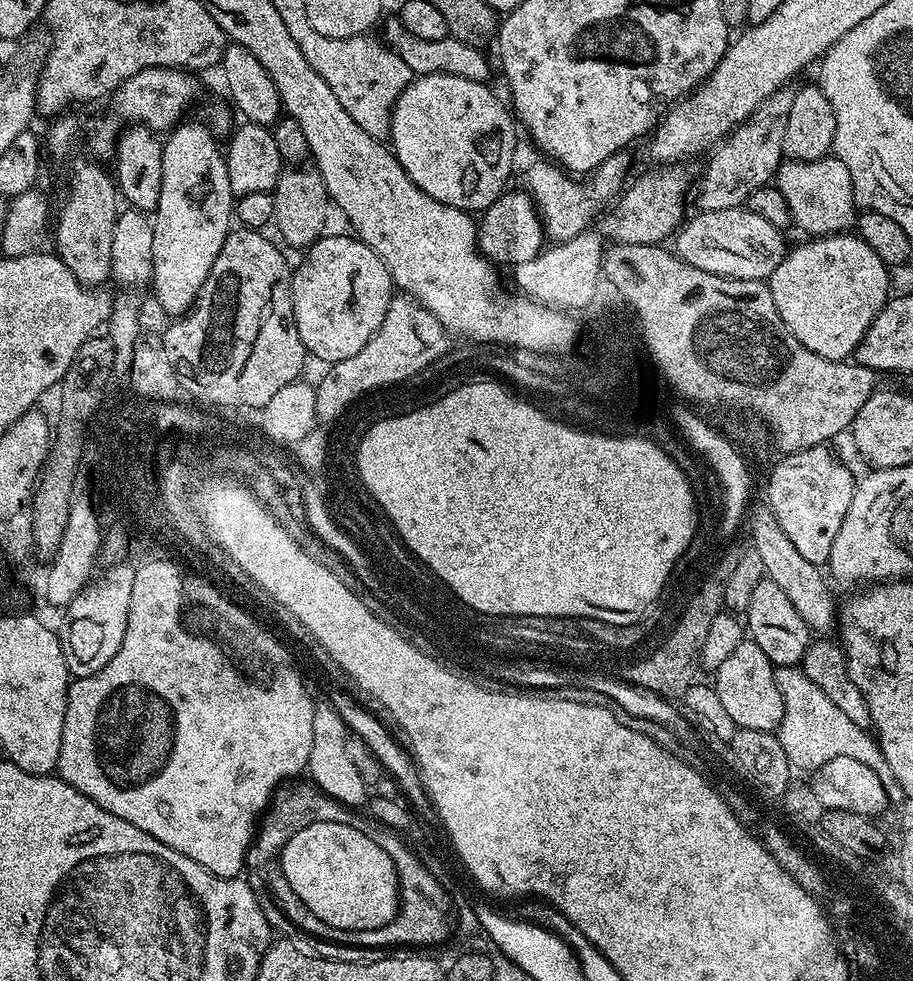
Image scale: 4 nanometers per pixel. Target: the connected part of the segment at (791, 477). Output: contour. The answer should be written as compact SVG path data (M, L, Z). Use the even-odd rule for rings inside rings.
M831 447L804 448L801 452L789 452L779 457L780 461L768 476L767 507L778 518L778 526L786 530L786 538L806 558L806 562L827 565L830 546L838 538L838 529L850 510L850 498L854 498L857 477L831 452Z

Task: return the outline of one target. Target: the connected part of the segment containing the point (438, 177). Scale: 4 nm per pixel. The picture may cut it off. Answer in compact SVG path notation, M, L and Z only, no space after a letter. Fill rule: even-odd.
M439 72L438 74L430 74L429 76L417 76L404 93L397 98L391 117L391 133L390 147L396 153L398 162L402 166L402 170L406 170L406 174L414 182L414 186L418 186L426 194L430 194L430 198L434 198L438 202L442 202L446 206L454 206L461 208L469 214L479 214L496 201L500 195L509 187L508 175L512 172L512 159L516 156L516 128L514 116L511 111L488 89L489 85L485 82L470 82L470 78L458 78L454 74L446 74Z

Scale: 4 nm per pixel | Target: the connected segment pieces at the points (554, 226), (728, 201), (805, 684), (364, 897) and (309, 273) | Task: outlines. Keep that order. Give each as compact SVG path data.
M627 151L615 152L602 162L587 178L577 178L548 158L539 158L524 172L524 184L529 196L536 201L536 210L544 221L544 234L549 241L564 243L589 231L592 219L601 215L604 203L615 201L625 187L628 176Z
M779 88L766 98L742 124L736 125L719 144L711 149L712 157L700 180L700 212L730 210L747 205L750 194L775 177L785 159L784 139L790 106L794 103L796 88Z
M799 667L776 668L776 681L778 690L782 694L782 722L778 735L782 742L782 750L786 750L786 758L793 769L820 768L830 758L854 758L868 766L882 782L884 789L892 794L897 791L894 774L890 774L890 766L886 766L886 758L880 752L880 746L865 729L854 726L834 702Z
M314 822L314 826L298 830L298 834L286 842L278 863L279 875L314 912L315 917L328 926L347 932L373 932L375 928L390 923L400 909L400 883L390 854L386 854L386 850L382 850L382 846L378 846L371 836L362 834L362 830L354 826L346 826L342 822Z
M325 234L303 253L304 261L292 273L292 309L298 334L305 349L329 365L340 359L353 357L362 350L372 335L382 326L388 307L394 297L394 285L382 258L370 250L355 235L331 236Z

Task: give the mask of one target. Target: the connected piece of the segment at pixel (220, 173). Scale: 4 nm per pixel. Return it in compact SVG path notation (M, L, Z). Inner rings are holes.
M188 123L177 124L163 141L162 195L152 220L154 266L150 288L172 318L183 317L195 305L234 224L234 197L222 144L215 140L211 127Z

